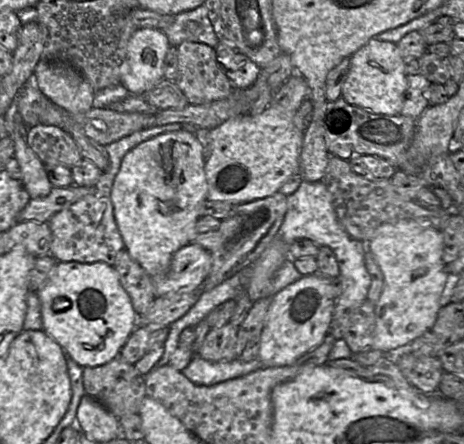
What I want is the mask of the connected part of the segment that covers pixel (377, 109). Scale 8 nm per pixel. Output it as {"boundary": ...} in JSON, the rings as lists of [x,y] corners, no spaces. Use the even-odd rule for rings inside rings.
{"boundary":[[[371,38],[350,57],[350,67],[341,96],[349,104],[375,114],[399,115],[407,89],[404,64],[396,43]]]}

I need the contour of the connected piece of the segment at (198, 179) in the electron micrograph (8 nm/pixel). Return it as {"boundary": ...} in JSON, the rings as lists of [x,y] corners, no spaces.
{"boundary":[[[178,130],[157,135],[123,158],[110,199],[125,249],[151,276],[165,274],[173,255],[194,242],[199,207],[207,199],[206,160],[195,134]]]}

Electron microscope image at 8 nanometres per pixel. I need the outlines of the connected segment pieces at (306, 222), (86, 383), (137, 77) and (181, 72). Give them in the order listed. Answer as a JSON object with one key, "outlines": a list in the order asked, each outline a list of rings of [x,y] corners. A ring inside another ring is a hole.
{"outlines":[[[[303,180],[299,188],[287,196],[287,211],[276,237],[291,245],[298,239],[310,239],[318,246],[327,246],[335,254],[342,281],[342,294],[336,300],[333,316],[340,316],[367,299],[371,276],[365,265],[366,243],[352,238],[340,224],[333,207],[332,196],[323,182]]],[[[118,357],[104,365],[83,367],[83,386],[87,395],[97,400],[117,418],[126,414],[138,414],[140,404],[146,397],[144,376],[134,365],[122,362]]],[[[137,28],[132,34],[120,66],[120,84],[131,94],[141,95],[164,77],[164,60],[171,45],[158,29]]],[[[195,42],[177,47],[178,71],[175,84],[189,104],[201,105],[224,99],[234,90],[219,66],[215,48]]]]}

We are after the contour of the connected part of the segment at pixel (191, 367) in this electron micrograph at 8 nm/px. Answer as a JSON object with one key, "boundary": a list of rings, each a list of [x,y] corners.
{"boundary":[[[195,355],[182,373],[196,385],[211,386],[262,368],[265,367],[258,358],[247,362],[238,359],[229,362],[212,362]]]}

